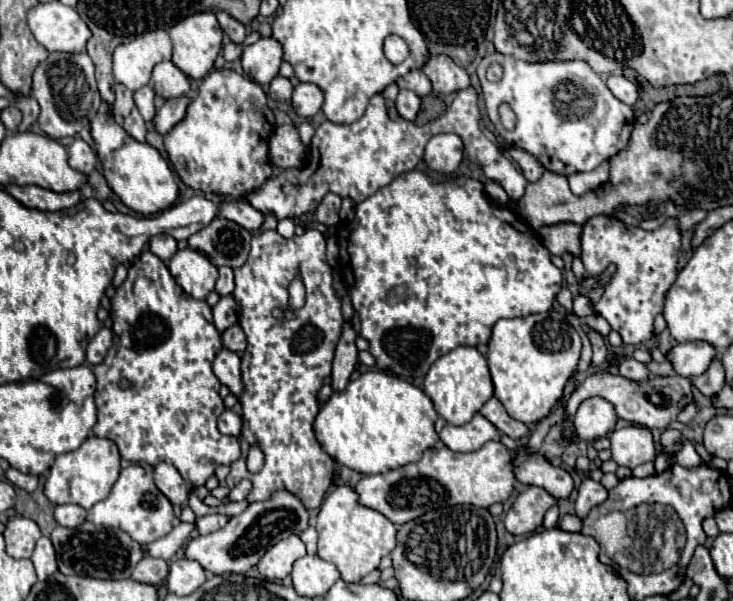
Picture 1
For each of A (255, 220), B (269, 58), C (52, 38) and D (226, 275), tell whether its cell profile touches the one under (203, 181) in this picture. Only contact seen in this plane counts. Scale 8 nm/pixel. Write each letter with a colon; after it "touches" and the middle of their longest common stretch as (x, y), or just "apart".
A: touches (232, 197)
B: touches (252, 79)
C: apart
D: apart

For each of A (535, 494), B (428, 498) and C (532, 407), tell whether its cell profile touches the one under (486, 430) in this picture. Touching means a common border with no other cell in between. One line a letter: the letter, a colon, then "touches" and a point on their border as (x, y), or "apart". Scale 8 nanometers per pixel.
A: apart
B: touches (469, 451)
C: apart

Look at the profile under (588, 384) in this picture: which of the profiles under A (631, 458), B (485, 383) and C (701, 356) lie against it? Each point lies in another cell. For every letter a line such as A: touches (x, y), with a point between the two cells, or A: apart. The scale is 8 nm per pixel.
A: touches (638, 424)
B: apart
C: touches (683, 376)

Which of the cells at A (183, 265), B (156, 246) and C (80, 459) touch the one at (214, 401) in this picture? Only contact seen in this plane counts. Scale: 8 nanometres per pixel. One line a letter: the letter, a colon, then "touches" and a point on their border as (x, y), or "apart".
A: touches (180, 286)
B: touches (156, 255)
C: touches (111, 440)

